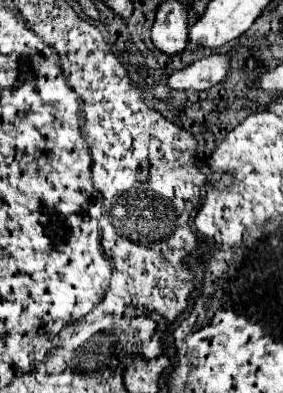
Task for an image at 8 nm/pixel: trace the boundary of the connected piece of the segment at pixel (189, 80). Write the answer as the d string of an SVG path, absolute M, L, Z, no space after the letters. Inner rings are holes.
M211 55L173 73L167 79L167 87L175 91L207 91L219 81L223 81L227 71L229 71L227 55Z

